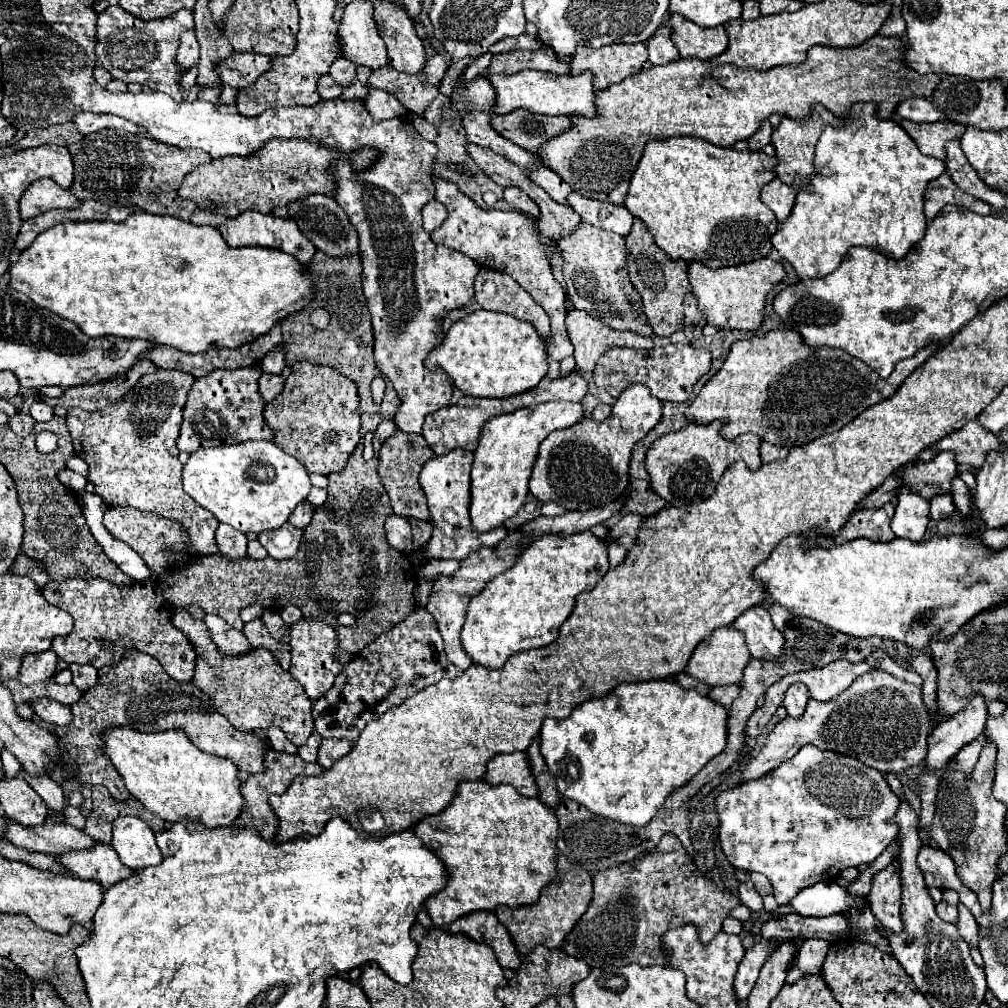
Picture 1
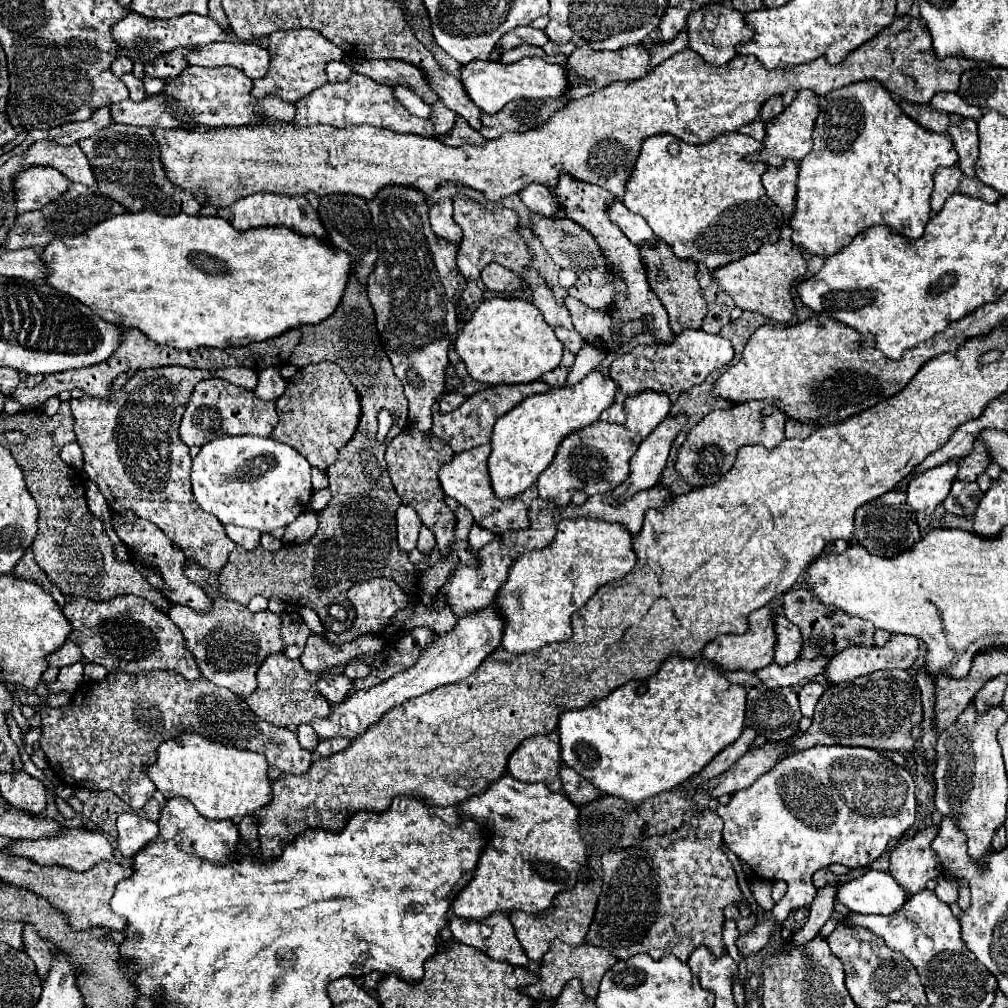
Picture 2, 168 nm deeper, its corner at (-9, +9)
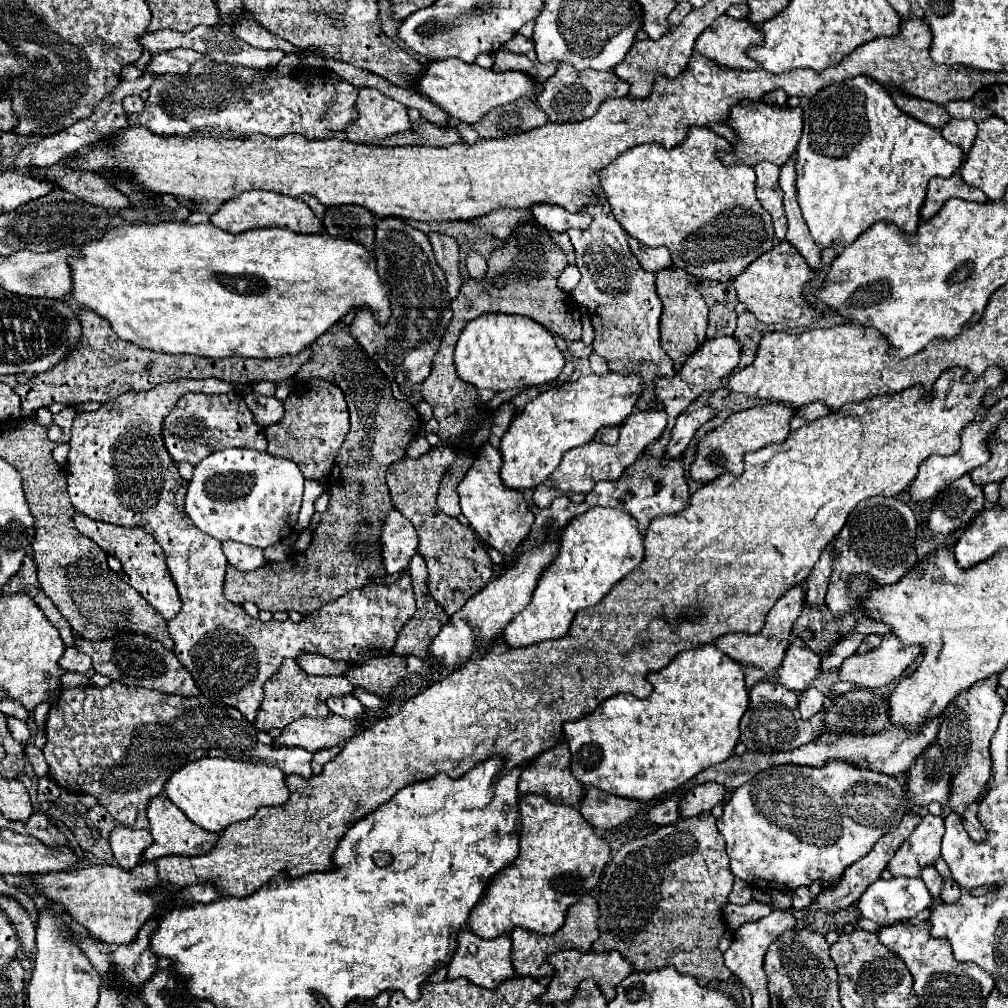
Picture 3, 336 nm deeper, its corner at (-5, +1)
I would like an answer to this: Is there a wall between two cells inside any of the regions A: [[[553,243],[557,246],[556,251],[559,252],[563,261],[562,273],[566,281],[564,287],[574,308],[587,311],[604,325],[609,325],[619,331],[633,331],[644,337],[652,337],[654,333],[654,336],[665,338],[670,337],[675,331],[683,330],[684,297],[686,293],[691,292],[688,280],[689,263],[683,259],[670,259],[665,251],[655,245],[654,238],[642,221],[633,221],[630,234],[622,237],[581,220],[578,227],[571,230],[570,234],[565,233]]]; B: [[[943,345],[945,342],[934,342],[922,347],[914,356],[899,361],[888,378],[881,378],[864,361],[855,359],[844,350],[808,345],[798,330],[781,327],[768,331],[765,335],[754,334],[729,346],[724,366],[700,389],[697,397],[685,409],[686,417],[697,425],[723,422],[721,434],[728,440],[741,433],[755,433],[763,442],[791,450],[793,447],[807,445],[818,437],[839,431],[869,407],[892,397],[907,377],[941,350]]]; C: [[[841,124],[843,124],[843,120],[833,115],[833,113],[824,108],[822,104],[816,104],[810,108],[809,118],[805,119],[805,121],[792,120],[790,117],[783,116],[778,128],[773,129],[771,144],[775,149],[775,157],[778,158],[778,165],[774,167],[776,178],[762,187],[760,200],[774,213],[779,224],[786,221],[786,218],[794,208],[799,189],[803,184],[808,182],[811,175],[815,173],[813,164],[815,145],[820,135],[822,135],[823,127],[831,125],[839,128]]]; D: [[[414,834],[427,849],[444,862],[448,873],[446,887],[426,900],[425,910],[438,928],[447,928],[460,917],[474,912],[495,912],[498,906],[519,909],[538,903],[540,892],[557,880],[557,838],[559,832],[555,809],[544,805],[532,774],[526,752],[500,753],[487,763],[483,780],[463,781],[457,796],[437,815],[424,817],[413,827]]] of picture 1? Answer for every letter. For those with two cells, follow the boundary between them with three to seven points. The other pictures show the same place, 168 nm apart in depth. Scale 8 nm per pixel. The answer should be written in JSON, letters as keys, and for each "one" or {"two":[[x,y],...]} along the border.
{"A":{"two":[[625,237],[627,275],[632,287],[639,294],[642,311],[653,332]]},"B":"one","C":{"two":[[776,177],[783,182],[797,181],[801,185]]},"D":{"two":[[483,780],[492,784],[510,784],[525,796],[538,797]]}}

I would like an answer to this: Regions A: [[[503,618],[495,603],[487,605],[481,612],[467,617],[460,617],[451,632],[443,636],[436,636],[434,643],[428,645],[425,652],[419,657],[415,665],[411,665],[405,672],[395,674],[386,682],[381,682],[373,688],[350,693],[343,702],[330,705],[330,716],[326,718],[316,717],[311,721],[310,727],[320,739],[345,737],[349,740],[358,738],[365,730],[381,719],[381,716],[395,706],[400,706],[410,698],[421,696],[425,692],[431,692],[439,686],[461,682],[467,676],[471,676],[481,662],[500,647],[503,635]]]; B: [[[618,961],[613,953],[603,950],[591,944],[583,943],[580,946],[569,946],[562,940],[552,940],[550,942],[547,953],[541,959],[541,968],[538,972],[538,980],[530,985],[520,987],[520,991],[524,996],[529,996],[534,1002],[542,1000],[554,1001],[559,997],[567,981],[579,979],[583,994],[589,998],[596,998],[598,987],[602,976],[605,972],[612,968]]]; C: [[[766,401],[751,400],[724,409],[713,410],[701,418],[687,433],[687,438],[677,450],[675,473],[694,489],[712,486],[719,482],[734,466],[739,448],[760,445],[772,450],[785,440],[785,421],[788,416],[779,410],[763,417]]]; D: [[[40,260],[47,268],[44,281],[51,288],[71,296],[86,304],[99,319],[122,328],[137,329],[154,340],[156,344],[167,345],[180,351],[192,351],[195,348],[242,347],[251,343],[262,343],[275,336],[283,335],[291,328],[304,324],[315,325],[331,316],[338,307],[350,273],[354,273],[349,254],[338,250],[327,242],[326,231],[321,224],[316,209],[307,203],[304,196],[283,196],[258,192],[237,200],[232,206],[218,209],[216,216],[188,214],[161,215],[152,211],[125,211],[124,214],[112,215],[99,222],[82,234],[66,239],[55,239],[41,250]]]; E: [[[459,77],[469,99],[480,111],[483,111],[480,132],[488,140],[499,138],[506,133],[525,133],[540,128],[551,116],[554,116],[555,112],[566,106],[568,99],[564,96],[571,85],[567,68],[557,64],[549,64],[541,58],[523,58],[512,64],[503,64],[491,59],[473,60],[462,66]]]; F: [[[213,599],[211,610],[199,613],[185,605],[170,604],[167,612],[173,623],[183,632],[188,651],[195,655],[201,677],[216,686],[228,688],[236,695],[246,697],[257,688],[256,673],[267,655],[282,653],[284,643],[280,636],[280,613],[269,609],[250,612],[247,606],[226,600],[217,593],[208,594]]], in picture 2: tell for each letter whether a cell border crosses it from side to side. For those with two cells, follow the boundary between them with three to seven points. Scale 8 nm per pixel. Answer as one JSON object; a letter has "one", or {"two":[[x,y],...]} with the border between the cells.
{"A":"one","B":"one","C":"one","D":{"two":[[218,215],[239,231],[267,225],[282,225],[300,235],[326,239]]},"E":{"two":[[563,97],[517,98],[512,99],[494,113],[483,113]]},"F":"one"}

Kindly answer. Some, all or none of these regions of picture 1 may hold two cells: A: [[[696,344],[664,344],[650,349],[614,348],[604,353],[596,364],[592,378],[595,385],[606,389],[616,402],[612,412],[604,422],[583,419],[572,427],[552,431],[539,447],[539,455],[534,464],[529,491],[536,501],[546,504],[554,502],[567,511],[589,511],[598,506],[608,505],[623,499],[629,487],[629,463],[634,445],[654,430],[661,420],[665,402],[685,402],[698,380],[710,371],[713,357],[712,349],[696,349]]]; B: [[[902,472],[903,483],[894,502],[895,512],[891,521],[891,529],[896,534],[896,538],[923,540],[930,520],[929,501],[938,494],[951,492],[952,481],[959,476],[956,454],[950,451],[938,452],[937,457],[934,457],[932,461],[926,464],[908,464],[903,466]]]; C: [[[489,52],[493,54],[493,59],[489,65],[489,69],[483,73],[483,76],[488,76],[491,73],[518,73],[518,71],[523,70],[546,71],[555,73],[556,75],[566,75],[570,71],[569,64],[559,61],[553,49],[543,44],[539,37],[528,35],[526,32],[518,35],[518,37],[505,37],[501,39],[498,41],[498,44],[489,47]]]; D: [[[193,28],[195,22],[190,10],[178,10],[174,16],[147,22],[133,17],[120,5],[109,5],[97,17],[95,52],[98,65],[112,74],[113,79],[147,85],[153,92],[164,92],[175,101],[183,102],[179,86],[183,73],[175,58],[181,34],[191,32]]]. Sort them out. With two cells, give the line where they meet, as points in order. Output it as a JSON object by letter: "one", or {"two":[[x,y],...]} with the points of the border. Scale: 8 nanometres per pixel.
{"A":{"two":[[616,397],[630,384],[640,383],[649,390],[652,396],[655,396],[663,403]]},"B":{"two":[[901,487],[911,487],[928,502]]},"C":{"two":[[543,45],[533,50],[517,49],[493,54]]},"D":"one"}

